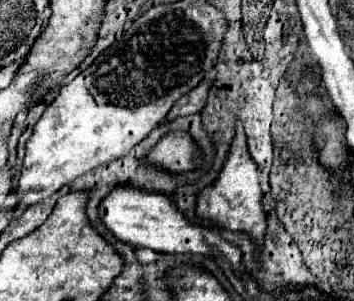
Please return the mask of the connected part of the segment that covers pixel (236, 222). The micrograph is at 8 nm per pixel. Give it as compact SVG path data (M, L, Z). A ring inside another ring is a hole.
M241 123L235 129L235 139L231 143L231 151L227 157L227 163L223 165L221 175L217 177L217 181L203 189L199 193L199 201L197 201L197 213L203 219L215 221L217 227L225 227L229 231L245 231L247 235L251 235L255 241L263 241L261 237L265 235L265 215L261 209L261 187L259 187L259 175L257 175L257 165L251 161L247 145L245 145L245 131L241 127Z

